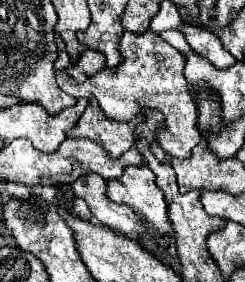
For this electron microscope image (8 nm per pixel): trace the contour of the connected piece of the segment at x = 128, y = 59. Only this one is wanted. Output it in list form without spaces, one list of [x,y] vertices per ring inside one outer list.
[[[147,30],[143,34],[125,32],[121,38],[121,50],[123,64],[117,70],[101,70],[83,84],[75,82],[61,70],[57,72],[59,88],[73,98],[97,98],[103,112],[115,120],[131,120],[137,112],[141,112],[143,106],[161,110],[165,114],[167,128],[159,134],[159,146],[173,158],[189,158],[191,150],[201,142],[201,134],[195,126],[199,116],[197,106],[191,100],[189,84],[183,76],[183,54],[179,54],[179,50],[175,50],[173,46],[167,46],[167,42],[153,30]]]

